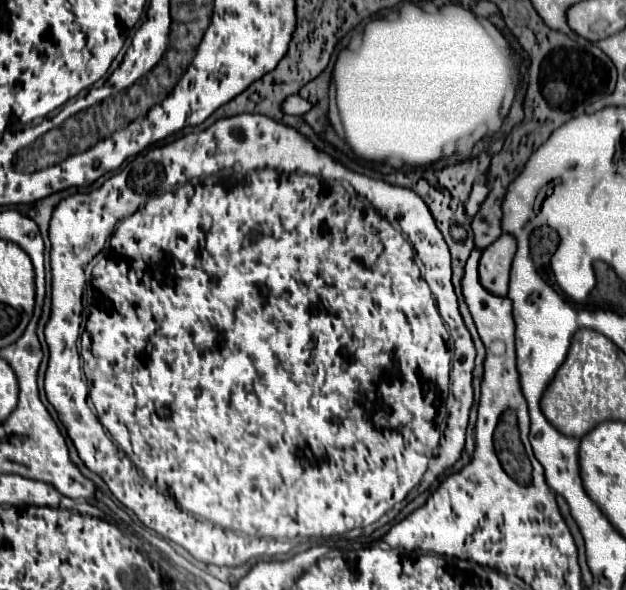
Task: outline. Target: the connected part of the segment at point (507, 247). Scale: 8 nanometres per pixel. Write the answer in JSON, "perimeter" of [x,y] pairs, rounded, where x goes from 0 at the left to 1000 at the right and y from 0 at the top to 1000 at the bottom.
{"perimeter":[[[802,395],[802,402],[796,402],[783,422],[773,422],[767,439],[767,476],[780,493],[792,500],[812,497],[812,466],[821,432],[824,408],[815,395]]]}

